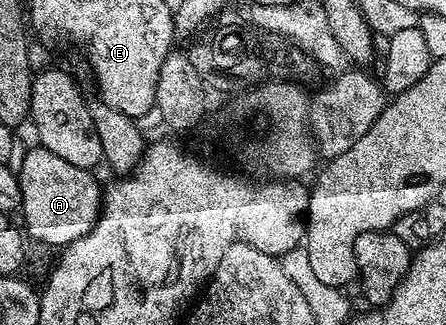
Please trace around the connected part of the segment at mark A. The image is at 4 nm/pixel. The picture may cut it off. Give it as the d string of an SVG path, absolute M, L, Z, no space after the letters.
M34 145L21 159L19 213L25 217L24 230L30 240L38 239L49 247L64 249L83 237L97 224L103 202L102 184L97 184L92 170L71 165L45 147Z

